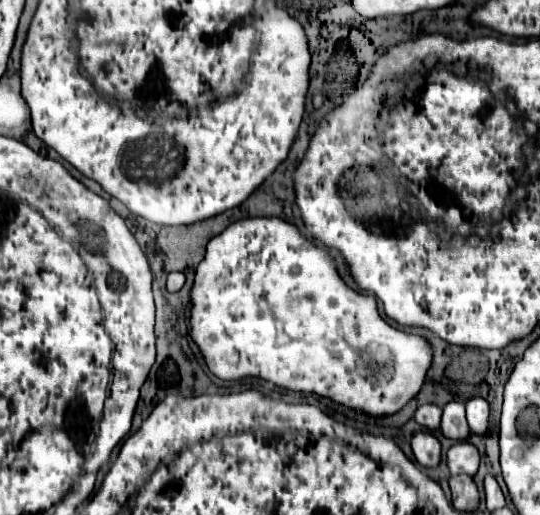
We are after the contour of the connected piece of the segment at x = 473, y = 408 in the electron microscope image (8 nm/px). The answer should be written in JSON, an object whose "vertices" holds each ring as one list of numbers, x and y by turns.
{"vertices":[[481,397,467,401,467,423,471,427,471,433,483,435,489,423,489,403,483,401]]}

